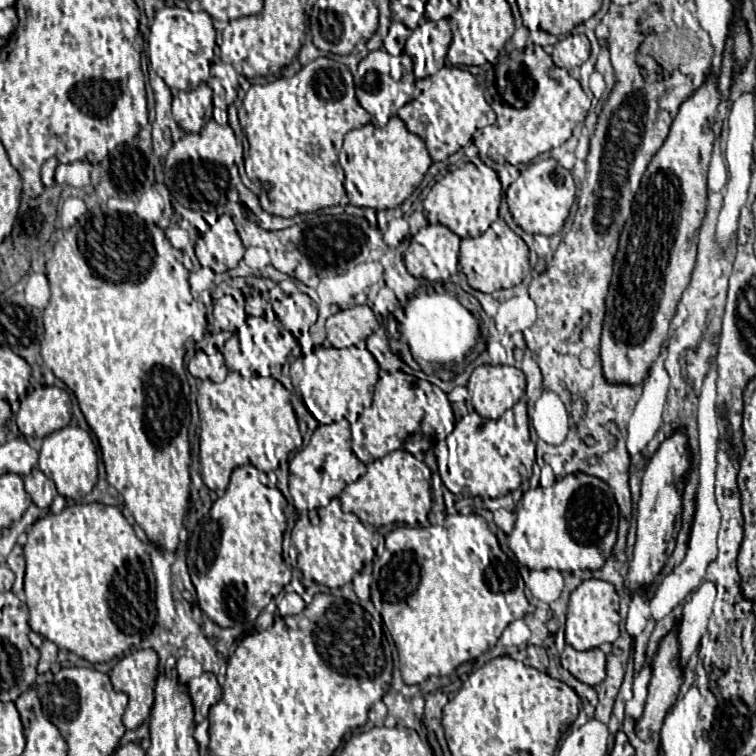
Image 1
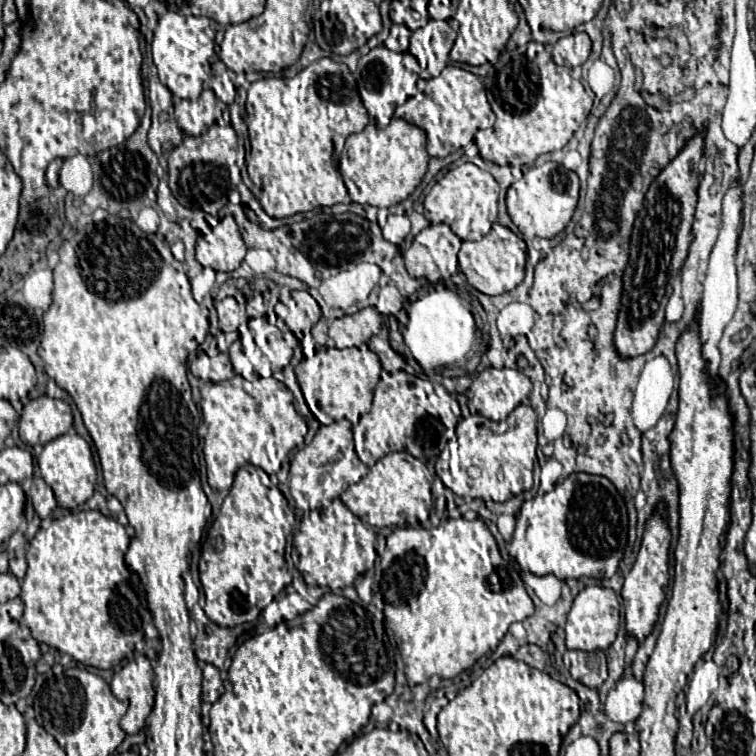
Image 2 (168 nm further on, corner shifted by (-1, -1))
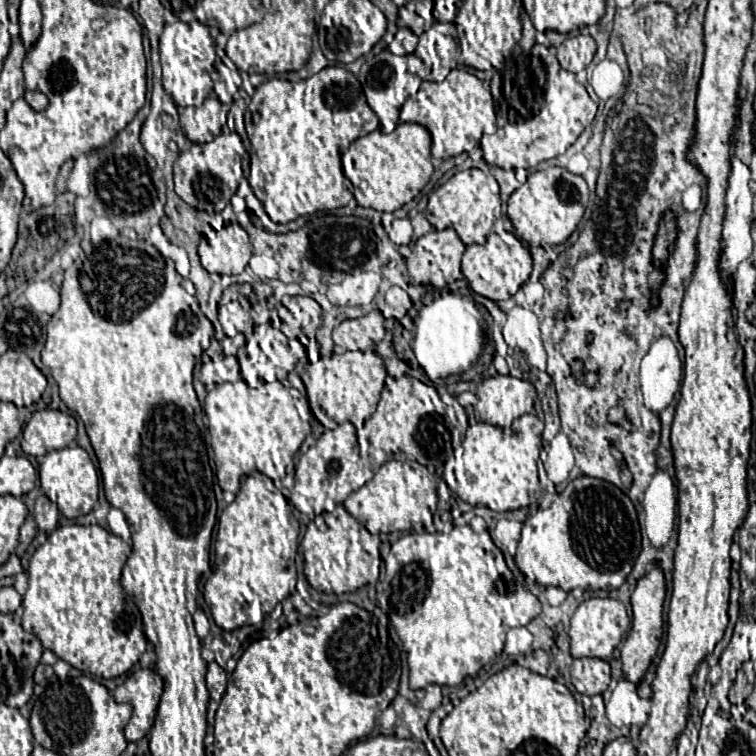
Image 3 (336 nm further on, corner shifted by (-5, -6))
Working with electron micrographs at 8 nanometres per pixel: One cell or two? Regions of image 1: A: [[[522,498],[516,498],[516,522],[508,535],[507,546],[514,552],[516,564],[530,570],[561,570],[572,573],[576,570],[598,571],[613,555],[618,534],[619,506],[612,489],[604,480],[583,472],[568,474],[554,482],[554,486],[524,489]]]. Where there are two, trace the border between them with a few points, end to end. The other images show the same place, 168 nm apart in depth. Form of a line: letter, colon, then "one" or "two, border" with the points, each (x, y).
A: one

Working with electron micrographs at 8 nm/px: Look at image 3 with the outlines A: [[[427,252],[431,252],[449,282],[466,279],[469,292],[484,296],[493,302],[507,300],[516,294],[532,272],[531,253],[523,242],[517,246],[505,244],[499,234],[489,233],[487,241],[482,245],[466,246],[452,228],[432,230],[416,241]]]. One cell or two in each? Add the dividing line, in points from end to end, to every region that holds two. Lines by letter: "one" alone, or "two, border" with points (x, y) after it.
A: two, border (466, 247), (460, 259), (460, 270), (463, 277)

